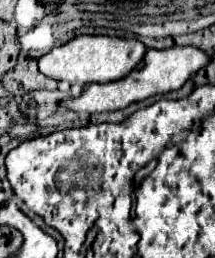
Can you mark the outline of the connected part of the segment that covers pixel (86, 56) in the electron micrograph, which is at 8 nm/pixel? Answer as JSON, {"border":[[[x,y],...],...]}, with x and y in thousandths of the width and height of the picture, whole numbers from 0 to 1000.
{"border":[[[372,136],[344,143],[326,167],[260,182],[205,221],[186,221],[177,260],[233,306],[363,322],[400,337],[419,322],[512,322],[512,314],[577,306],[670,229],[670,205],[679,182],[623,151],[558,151],[558,143],[493,143],[493,136]]]}

